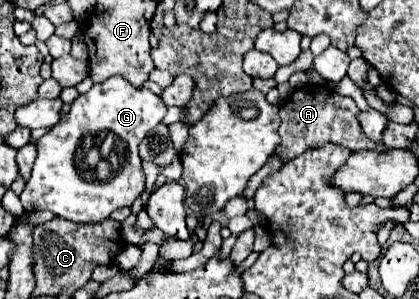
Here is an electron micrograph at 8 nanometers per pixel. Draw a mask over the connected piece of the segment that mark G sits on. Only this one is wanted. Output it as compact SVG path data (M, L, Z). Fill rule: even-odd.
M114 75L104 83L92 85L92 89L84 95L78 95L70 105L70 111L62 117L54 129L42 135L36 141L38 157L32 169L30 183L26 183L20 201L26 211L32 209L48 209L58 217L64 217L76 225L100 223L112 215L112 211L132 205L132 201L144 191L144 171L142 159L138 155L140 141L152 131L166 115L168 107L162 97L144 89L126 83L122 77Z

